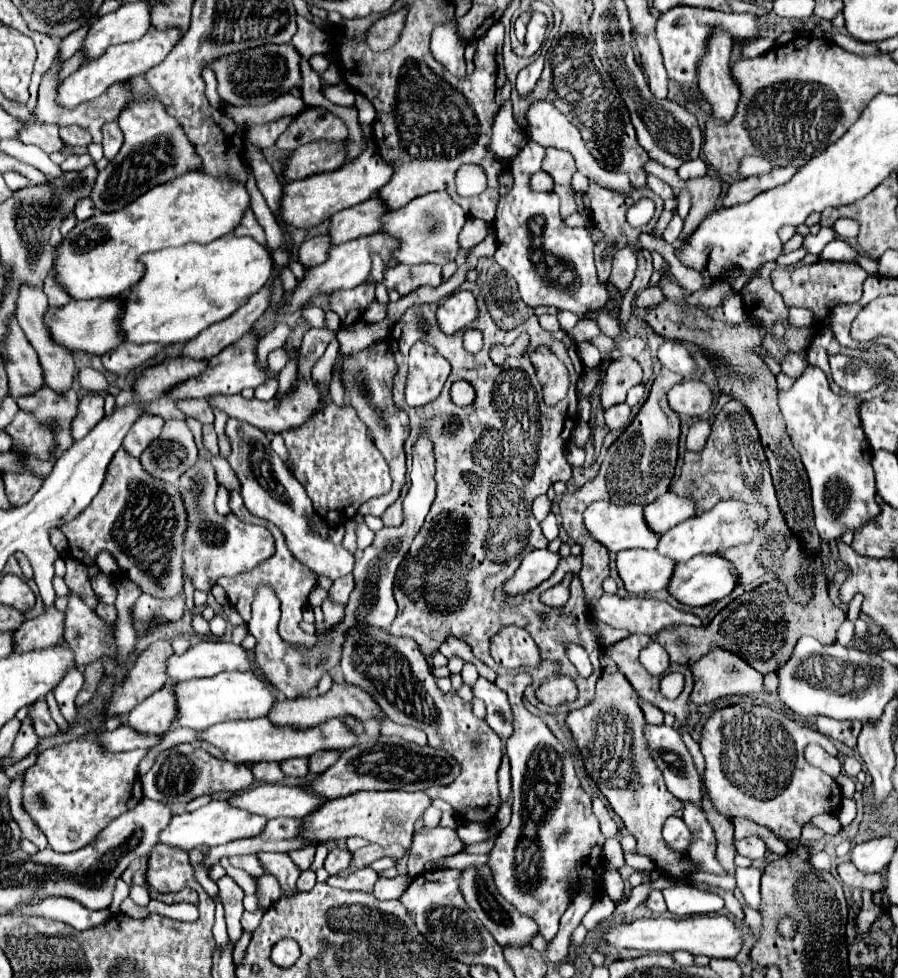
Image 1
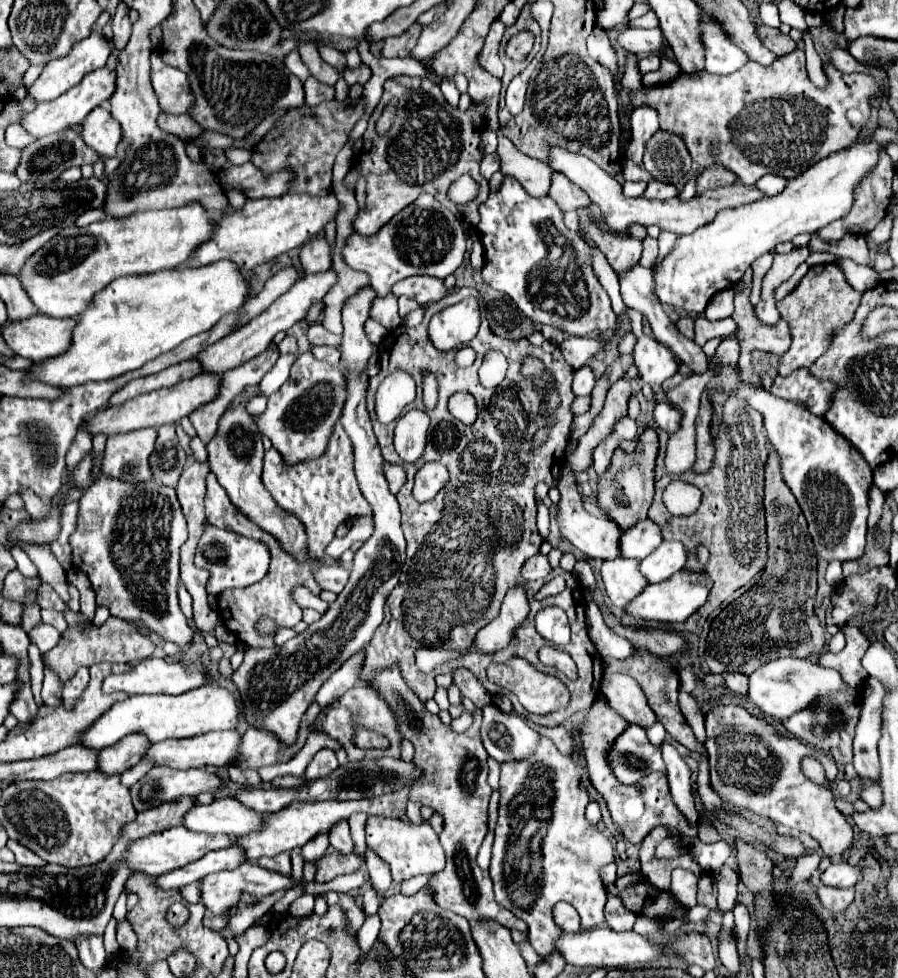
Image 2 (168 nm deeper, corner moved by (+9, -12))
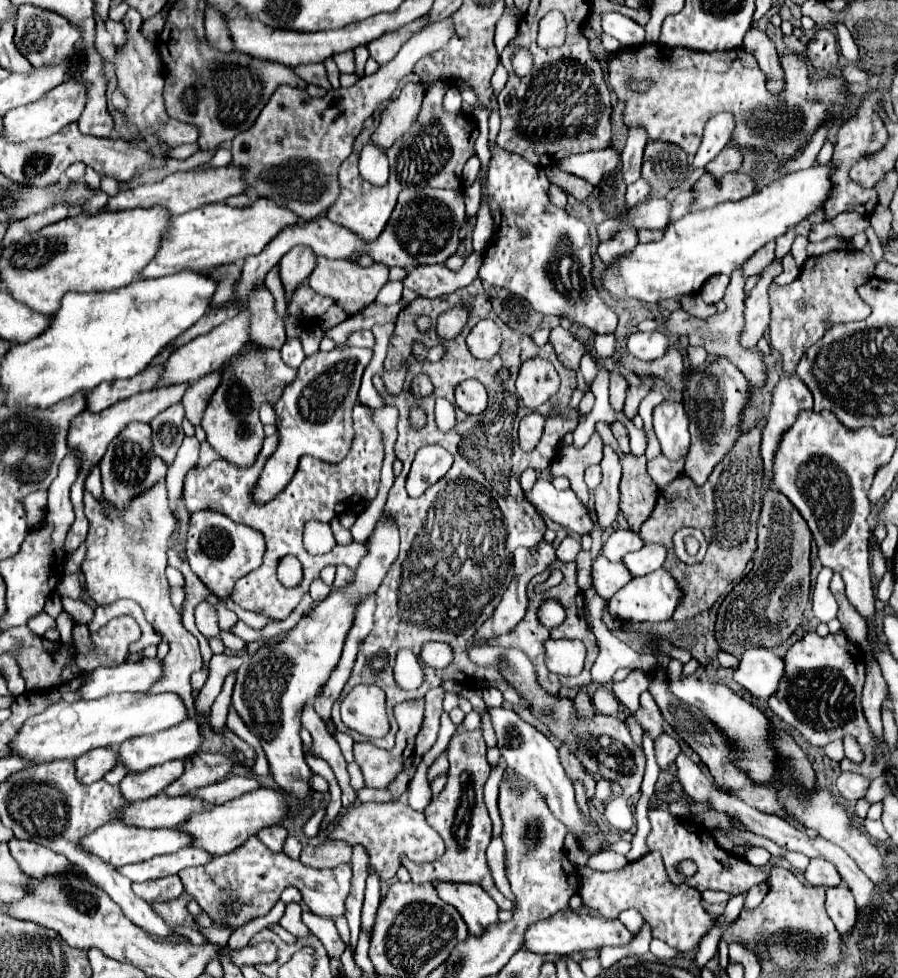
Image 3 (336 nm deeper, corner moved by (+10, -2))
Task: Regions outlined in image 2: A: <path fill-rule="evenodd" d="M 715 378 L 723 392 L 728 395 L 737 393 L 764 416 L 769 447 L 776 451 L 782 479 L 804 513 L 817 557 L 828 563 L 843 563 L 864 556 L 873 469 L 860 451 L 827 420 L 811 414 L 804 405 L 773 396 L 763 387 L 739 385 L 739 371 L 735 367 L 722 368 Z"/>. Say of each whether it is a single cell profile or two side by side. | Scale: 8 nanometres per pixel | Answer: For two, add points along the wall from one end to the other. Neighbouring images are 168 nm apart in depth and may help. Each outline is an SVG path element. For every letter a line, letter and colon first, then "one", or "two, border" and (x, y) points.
A: one

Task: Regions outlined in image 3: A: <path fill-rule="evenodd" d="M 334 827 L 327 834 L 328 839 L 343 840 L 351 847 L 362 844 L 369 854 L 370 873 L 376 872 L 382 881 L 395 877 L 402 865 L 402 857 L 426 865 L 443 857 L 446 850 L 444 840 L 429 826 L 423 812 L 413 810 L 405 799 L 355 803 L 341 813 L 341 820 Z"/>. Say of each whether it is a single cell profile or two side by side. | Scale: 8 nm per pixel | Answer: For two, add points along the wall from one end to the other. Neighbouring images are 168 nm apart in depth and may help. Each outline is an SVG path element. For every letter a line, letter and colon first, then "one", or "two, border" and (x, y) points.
A: one

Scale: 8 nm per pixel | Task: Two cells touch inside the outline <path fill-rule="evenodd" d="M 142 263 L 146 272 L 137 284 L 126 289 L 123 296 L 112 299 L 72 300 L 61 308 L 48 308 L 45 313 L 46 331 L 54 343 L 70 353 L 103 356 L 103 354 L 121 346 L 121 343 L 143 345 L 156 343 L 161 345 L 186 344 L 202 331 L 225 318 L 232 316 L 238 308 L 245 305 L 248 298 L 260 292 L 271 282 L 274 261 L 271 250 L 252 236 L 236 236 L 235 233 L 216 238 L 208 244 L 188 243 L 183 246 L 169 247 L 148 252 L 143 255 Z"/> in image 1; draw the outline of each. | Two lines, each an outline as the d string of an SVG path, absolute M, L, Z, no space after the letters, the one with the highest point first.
M235 233L216 238L208 244L188 243L148 252L143 255L142 263L146 272L137 284L126 289L123 295L122 321L119 322L123 342L136 345L156 343L167 346L178 342L186 344L211 324L232 316L238 308L245 305L248 298L270 284L274 270L273 256L266 245L262 245L252 236L236 236Z
M123 296L112 299L72 300L61 308L48 308L45 313L46 331L54 343L70 353L86 353L86 355L103 356L123 343L123 333L119 330L119 322L123 315Z

